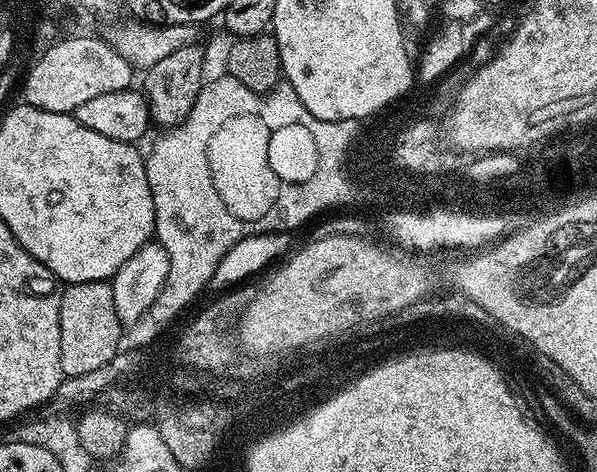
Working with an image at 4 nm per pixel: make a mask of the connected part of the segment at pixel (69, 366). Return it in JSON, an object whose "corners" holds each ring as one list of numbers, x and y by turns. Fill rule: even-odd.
{"corners":[[112,282,68,284,61,293,59,317,59,361,64,378,90,373,93,369,106,365,119,352,123,321,116,309]]}

